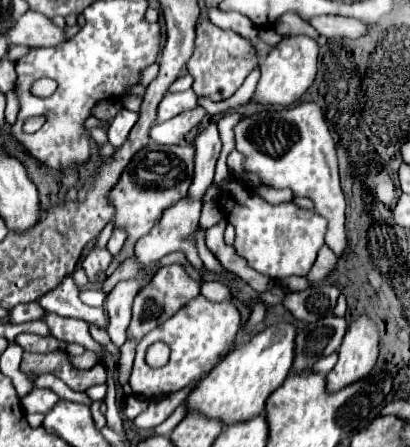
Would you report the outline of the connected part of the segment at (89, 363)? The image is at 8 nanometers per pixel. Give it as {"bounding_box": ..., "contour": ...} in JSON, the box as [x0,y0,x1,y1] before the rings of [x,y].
{"bounding_box":[71,351,98,369],"contour":[[[86,351],[82,356],[71,356],[71,363],[78,369],[90,369],[90,367],[94,367],[94,363],[98,363],[98,355],[94,353],[94,351]]]}

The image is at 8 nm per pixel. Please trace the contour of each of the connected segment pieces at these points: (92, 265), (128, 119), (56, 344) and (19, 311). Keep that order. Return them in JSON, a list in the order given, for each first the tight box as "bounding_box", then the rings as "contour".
[{"bounding_box":[82,249,112,283],"contour":[[[92,249],[86,255],[86,259],[82,261],[82,267],[86,271],[88,281],[90,283],[96,283],[98,277],[100,277],[100,273],[104,273],[106,267],[110,265],[110,261],[112,261],[112,255],[110,255],[108,249]]]},{"bounding_box":[108,109,138,149],"contour":[[[122,109],[122,111],[114,117],[114,121],[112,121],[110,127],[108,127],[108,139],[110,139],[112,147],[118,149],[118,147],[126,141],[128,133],[130,133],[130,129],[134,127],[136,121],[138,121],[138,113],[132,113],[132,111],[128,111],[128,109]]]},{"bounding_box":[16,333,67,353],"contour":[[[20,333],[16,337],[16,343],[25,351],[31,353],[49,353],[54,351],[66,351],[67,343],[58,341],[54,337],[40,337],[34,333]]]},{"bounding_box":[8,301,46,323],"contour":[[[36,301],[34,303],[20,303],[20,305],[16,305],[14,309],[8,311],[12,323],[26,323],[26,321],[32,321],[32,319],[42,319],[44,313],[46,311]]]}]

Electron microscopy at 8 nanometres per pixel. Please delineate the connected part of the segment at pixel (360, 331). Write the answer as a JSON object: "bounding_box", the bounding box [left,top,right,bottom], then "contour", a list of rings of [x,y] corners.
{"bounding_box":[326,317,378,391],"contour":[[[358,317],[344,335],[336,367],[326,375],[326,389],[338,391],[368,377],[378,357],[378,329],[368,317]]]}

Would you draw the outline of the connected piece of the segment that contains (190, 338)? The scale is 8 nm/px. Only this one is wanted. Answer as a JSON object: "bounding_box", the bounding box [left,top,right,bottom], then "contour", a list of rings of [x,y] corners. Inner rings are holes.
{"bounding_box":[130,295,240,397],"contour":[[[198,295],[188,301],[170,321],[162,323],[158,329],[150,331],[136,347],[136,361],[130,375],[130,387],[136,395],[144,397],[160,397],[168,393],[176,393],[184,387],[188,387],[192,381],[200,381],[216,363],[220,357],[224,357],[228,351],[236,347],[236,335],[240,331],[240,311],[234,303],[212,303],[206,297]],[[154,341],[164,341],[170,347],[170,361],[160,367],[148,367],[144,361],[148,345]]]}

